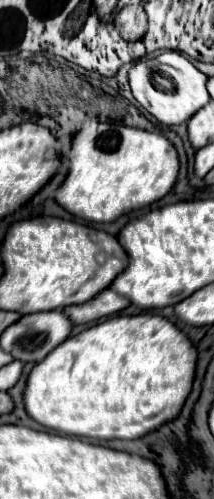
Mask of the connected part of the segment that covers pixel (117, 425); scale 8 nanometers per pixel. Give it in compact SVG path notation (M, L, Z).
M157 314L113 316L57 346L27 380L27 412L45 428L97 440L137 440L175 420L185 406L197 370L197 348L173 322Z

